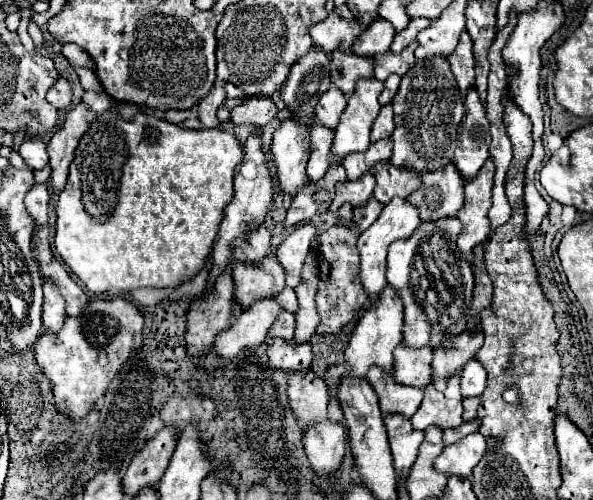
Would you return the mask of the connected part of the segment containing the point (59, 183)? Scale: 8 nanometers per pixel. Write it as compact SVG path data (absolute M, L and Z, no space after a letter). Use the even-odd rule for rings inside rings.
M83 103L75 105L67 117L61 129L51 137L47 143L47 155L51 165L51 187L55 193L63 191L67 185L67 171L71 165L71 159L75 155L75 147L79 145L79 139L87 133L87 127L97 119L97 115L87 109Z

